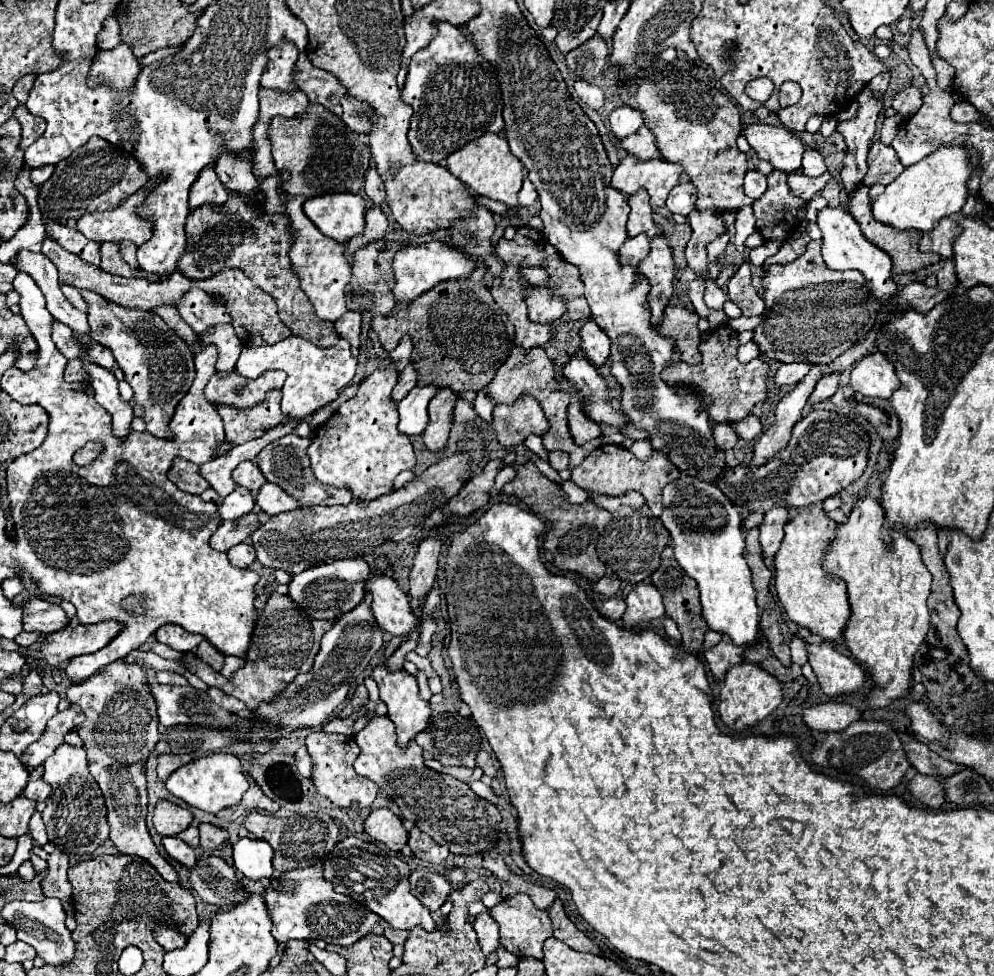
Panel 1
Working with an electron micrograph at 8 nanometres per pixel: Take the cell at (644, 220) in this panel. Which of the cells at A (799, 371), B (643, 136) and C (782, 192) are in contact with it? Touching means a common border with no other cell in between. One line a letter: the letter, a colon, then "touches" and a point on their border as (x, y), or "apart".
A: apart
B: apart
C: apart

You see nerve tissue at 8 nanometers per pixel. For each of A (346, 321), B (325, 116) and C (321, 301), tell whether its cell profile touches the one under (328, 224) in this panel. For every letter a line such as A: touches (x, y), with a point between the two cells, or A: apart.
A: apart
B: touches (334, 192)
C: touches (318, 228)

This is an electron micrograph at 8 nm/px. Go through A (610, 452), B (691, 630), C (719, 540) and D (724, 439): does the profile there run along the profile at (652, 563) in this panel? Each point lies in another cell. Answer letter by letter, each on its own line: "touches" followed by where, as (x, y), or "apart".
A: touches (625, 492)
B: touches (659, 561)
C: touches (666, 529)
D: apart

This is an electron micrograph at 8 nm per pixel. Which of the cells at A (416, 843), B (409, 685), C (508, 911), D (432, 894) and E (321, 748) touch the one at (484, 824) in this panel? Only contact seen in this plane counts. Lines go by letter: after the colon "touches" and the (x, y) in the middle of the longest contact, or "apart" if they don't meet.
A: touches (433, 838)
B: touches (396, 735)
C: apart
D: apart
E: touches (357, 772)

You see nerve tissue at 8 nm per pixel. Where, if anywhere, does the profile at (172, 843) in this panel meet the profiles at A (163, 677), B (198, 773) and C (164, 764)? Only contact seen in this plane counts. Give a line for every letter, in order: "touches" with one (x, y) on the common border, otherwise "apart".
A: apart
B: apart
C: apart

